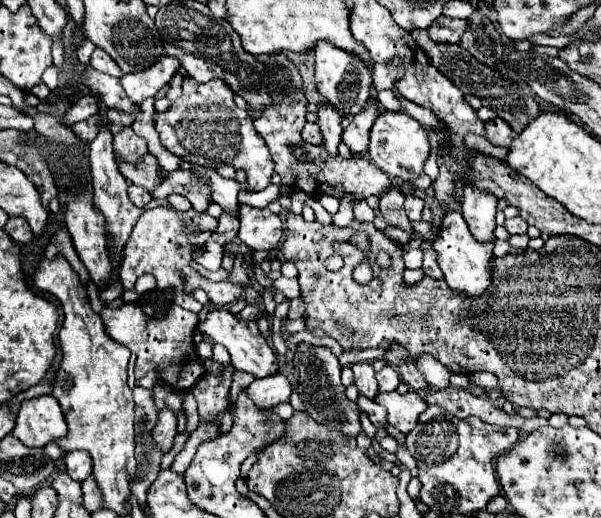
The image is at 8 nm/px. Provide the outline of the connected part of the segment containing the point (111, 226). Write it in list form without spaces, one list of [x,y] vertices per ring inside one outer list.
[[[103,125],[97,133],[97,137],[91,141],[91,153],[89,153],[89,163],[91,163],[91,182],[94,196],[95,207],[99,207],[105,215],[105,229],[107,233],[111,233],[117,239],[117,251],[121,251],[127,243],[127,237],[133,229],[133,225],[137,223],[139,215],[143,213],[143,209],[135,207],[129,197],[127,197],[127,179],[119,173],[115,159],[113,159],[113,135],[109,133],[109,129]]]

